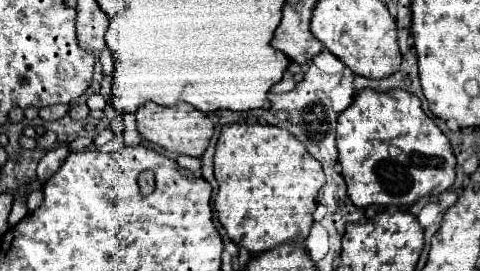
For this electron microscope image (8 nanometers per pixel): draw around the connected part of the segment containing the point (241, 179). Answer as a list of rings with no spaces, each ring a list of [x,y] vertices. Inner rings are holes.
[[[226,125],[216,145],[214,175],[220,185],[216,197],[218,219],[224,225],[230,241],[234,241],[238,247],[244,247],[250,253],[264,253],[296,237],[298,243],[302,243],[308,237],[310,227],[314,223],[312,213],[316,209],[316,195],[324,187],[326,177],[320,161],[316,161],[306,151],[306,147],[288,131],[274,125]]]

